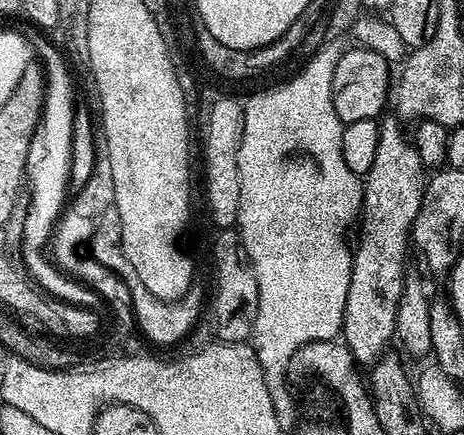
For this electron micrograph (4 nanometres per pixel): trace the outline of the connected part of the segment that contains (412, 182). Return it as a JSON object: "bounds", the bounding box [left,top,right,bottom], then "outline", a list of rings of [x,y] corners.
{"bounds":[342,116,426,367],"outline":[[[384,116],[379,119],[378,149],[374,155],[374,164],[370,172],[363,175],[364,205],[358,218],[360,239],[355,239],[352,255],[352,271],[350,272],[350,292],[346,292],[346,308],[344,309],[344,329],[342,341],[353,353],[354,360],[361,367],[371,367],[373,362],[382,357],[388,346],[396,338],[396,317],[398,304],[402,300],[404,280],[409,273],[408,248],[410,249],[410,231],[418,216],[422,204],[426,183],[426,167],[418,156],[413,139],[404,135],[405,127],[396,116]]]}

